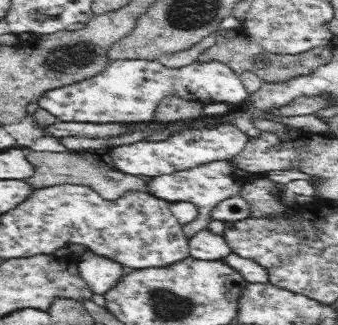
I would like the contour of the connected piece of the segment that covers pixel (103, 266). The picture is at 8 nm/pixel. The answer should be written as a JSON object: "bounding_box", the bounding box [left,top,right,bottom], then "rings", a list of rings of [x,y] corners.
{"bounding_box":[79,250,137,294],"rings":[[[87,250],[80,255],[79,272],[90,285],[95,294],[107,294],[117,287],[117,283],[137,271],[137,268],[127,268],[115,260],[106,259],[105,256],[99,256],[91,250]]]}

